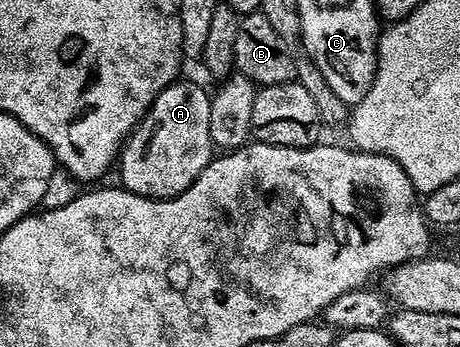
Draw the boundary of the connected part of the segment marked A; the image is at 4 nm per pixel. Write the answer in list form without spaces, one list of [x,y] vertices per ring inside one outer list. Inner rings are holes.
[[[176,80],[167,85],[155,97],[139,125],[128,134],[117,159],[117,170],[119,166],[119,174],[123,177],[122,189],[156,200],[178,198],[194,184],[197,176],[201,176],[203,169],[211,163],[213,157],[213,143],[209,136],[211,94],[208,91],[203,91],[195,82],[183,81]]]

